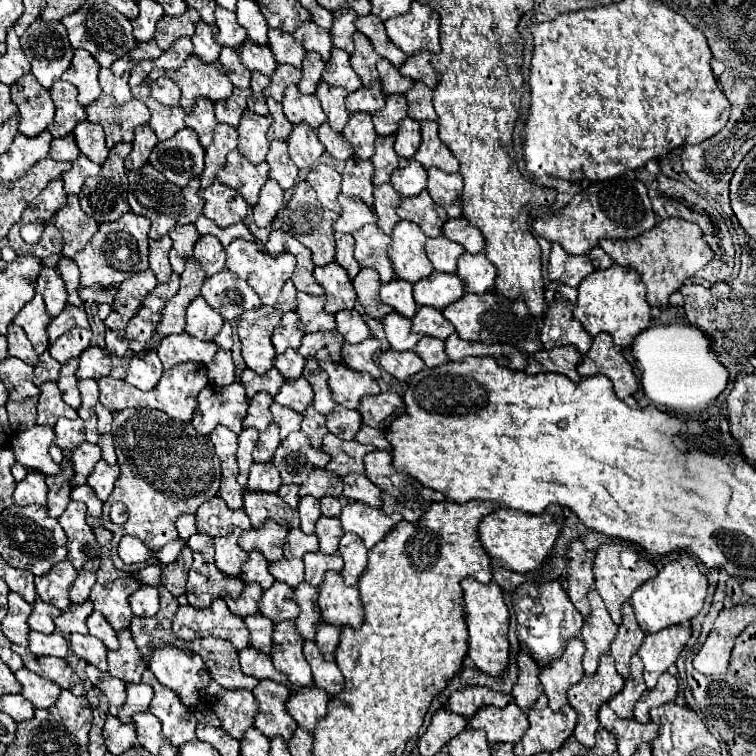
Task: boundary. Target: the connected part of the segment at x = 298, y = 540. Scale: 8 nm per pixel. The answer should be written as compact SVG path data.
M290 530L284 542L284 556L286 558L302 558L306 552L318 552L318 538L306 536L302 530Z

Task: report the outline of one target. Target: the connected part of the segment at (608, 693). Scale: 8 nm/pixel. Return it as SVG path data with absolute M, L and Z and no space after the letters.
M604 654L600 658L598 670L592 676L584 676L578 684L568 690L568 702L578 714L578 724L574 728L574 736L586 748L594 748L596 732L600 728L598 710L612 696L620 694L624 688L622 676L616 672L612 664L612 656Z

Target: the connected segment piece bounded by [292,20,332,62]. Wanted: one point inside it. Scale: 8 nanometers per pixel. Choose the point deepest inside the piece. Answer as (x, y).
(311, 37)

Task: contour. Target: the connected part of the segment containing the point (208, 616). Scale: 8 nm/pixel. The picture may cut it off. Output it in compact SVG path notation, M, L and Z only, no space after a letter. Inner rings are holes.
M220 598L216 600L216 604L212 604L206 610L192 608L190 604L180 606L180 610L172 620L172 626L174 626L176 638L182 638L182 640L214 636L214 638L230 640L236 650L250 646L250 636L244 620L238 616L232 616L228 612L228 606Z

